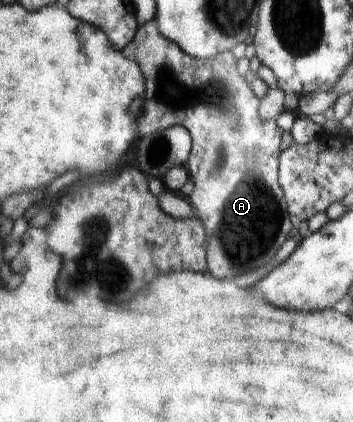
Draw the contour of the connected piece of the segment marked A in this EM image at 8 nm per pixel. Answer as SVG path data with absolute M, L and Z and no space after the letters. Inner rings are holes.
M155 20L141 24L135 39L121 53L128 60L138 62L144 76L140 134L146 136L176 125L186 128L190 134L191 151L184 167L194 182L194 190L190 194L192 209L202 221L208 236L208 272L220 279L232 279L237 274L251 270L272 268L273 258L292 228L278 180L283 131L274 121L260 120L259 99L251 84L238 73L237 59L231 51L220 52L220 55L206 60L190 57L160 34Z

